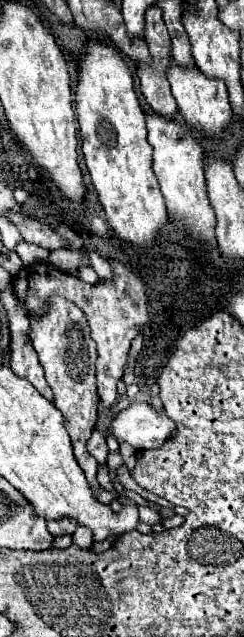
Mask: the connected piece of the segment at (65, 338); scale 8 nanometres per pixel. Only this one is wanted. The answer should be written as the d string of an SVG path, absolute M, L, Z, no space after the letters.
M54 296L54 300L48 300L48 308L42 316L34 316L30 320L30 338L34 344L34 350L38 352L40 364L46 372L48 386L54 392L54 406L64 414L64 424L70 434L74 456L84 470L90 488L94 488L94 496L98 496L104 504L110 504L114 500L122 504L136 506L130 498L120 496L118 492L104 492L100 484L96 482L96 460L88 454L86 442L94 430L96 424L96 408L98 408L98 394L96 394L96 376L94 376L94 364L98 358L94 340L90 338L90 328L86 324L84 312L70 300L62 300L62 296Z

